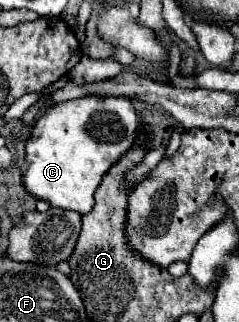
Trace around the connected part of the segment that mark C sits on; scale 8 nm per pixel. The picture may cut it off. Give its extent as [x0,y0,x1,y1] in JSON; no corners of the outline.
[22,95,138,213]

